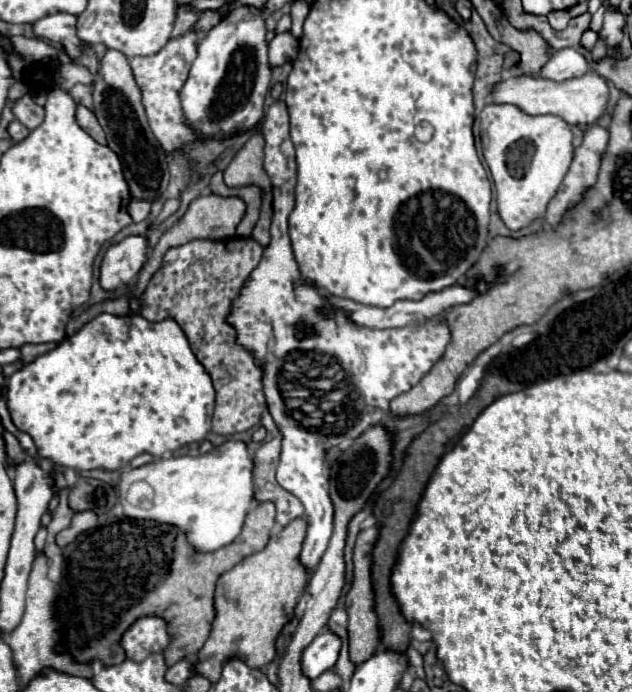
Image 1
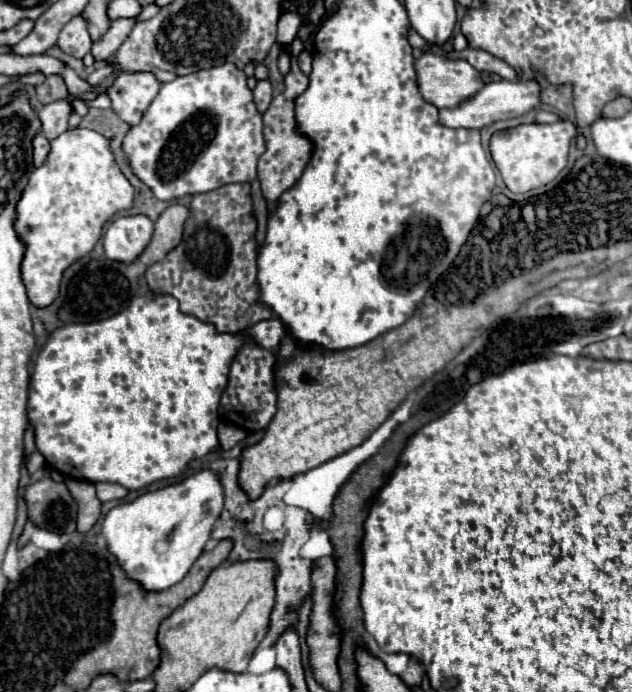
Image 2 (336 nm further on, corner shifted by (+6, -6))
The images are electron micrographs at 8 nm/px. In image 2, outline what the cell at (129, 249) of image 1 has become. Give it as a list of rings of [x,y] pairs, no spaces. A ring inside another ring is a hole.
[[[146,215],[118,217],[112,221],[104,235],[106,259],[118,263],[134,263],[152,239],[154,223]]]

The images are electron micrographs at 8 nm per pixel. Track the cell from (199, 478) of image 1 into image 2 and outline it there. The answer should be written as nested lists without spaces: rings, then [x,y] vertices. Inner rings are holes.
[[[202,469],[176,485],[168,485],[158,491],[148,491],[130,503],[122,503],[110,509],[102,523],[102,535],[106,537],[108,549],[120,561],[128,577],[140,581],[146,591],[162,591],[184,579],[194,561],[202,555],[222,509],[224,509],[224,489],[220,483],[220,475],[216,475],[212,469]]]

